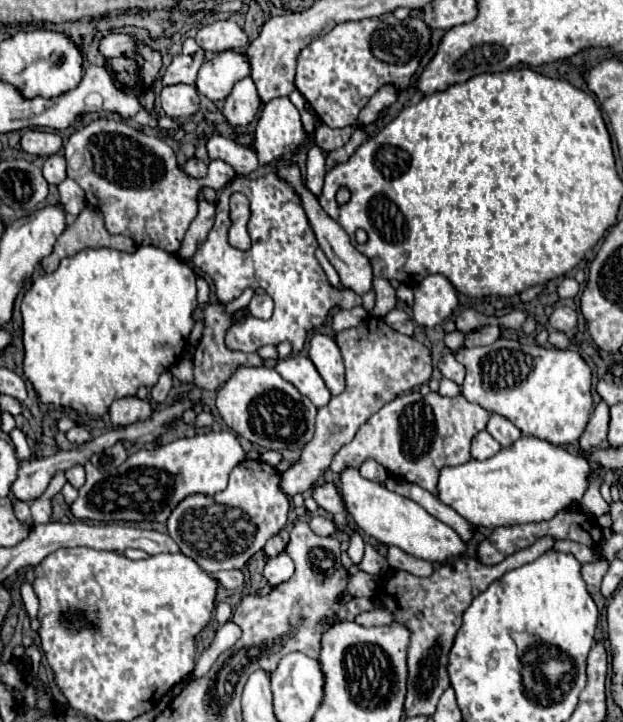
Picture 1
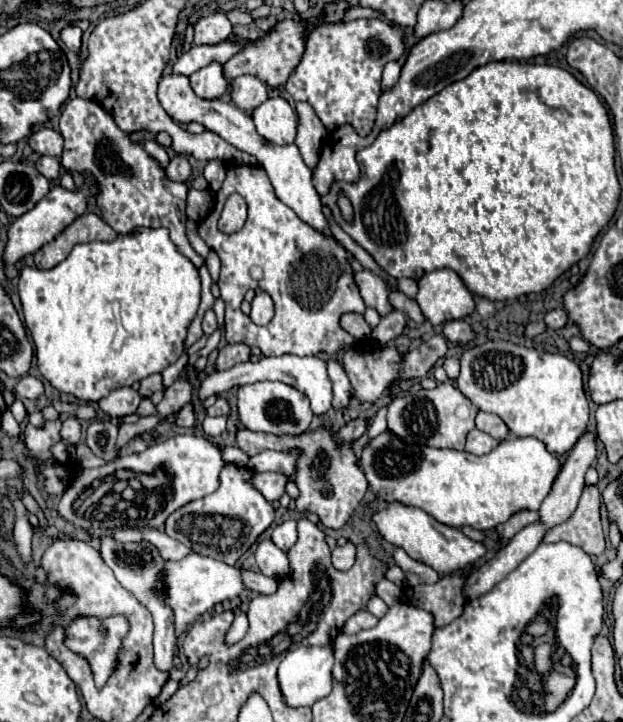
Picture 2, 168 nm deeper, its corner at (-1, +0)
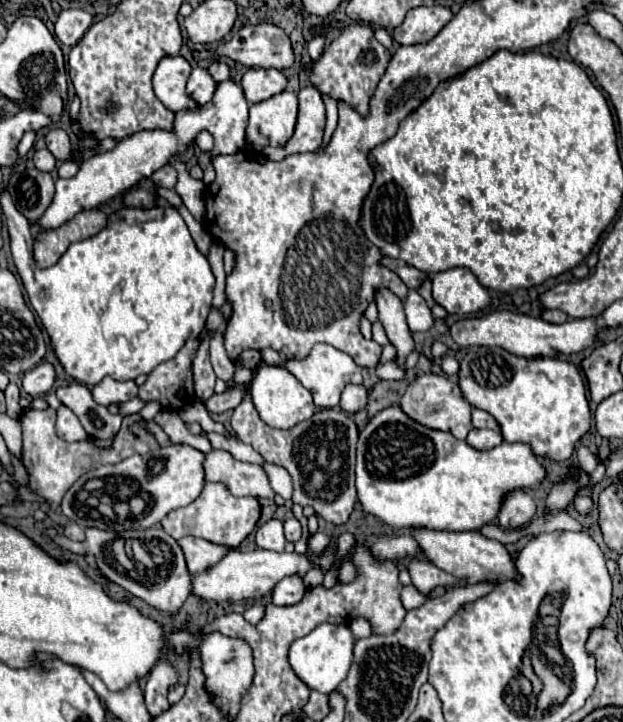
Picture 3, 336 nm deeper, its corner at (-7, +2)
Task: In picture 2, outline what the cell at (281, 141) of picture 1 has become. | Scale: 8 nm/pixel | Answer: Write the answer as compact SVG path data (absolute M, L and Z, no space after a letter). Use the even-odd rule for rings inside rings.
M284 97L266 99L254 109L252 121L258 133L274 145L288 145L296 139L298 115Z

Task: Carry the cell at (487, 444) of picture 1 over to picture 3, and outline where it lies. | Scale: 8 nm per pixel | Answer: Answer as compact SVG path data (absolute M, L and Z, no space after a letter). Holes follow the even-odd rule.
M472 429L466 437L466 443L474 449L492 449L502 443L502 435L492 429Z

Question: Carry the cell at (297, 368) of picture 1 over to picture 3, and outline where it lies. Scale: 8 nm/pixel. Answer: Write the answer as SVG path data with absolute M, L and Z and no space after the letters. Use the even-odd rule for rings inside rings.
M318 343L314 345L314 349L310 351L310 355L302 361L290 361L286 359L286 369L290 373L294 373L294 377L298 377L298 381L312 393L316 407L336 407L340 401L340 395L344 391L346 385L354 383L354 385L362 385L362 373L360 367L352 361L350 355L346 355L344 351L326 345L326 343Z

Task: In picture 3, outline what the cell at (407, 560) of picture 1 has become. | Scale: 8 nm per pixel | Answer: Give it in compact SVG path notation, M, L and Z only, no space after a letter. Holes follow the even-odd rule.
M412 559L410 565L408 565L408 571L410 571L410 577L412 577L412 585L428 597L428 593L434 589L434 587L456 587L460 583L458 577L438 569L434 563L430 563L428 559Z

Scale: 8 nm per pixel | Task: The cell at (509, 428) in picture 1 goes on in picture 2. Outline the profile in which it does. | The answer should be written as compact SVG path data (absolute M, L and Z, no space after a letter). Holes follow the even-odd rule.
M480 411L478 417L476 417L476 427L478 427L480 431L492 435L496 441L504 441L504 439L510 435L506 423L504 423L498 415L494 415L494 413L484 413L484 411Z

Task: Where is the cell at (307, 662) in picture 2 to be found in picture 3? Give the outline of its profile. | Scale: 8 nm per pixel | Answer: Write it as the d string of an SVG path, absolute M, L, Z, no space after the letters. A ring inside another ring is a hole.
M320 623L316 625L306 637L298 639L290 647L290 665L310 685L310 689L316 689L320 693L334 691L348 675L348 669L352 665L352 649L354 649L354 635L346 623Z

